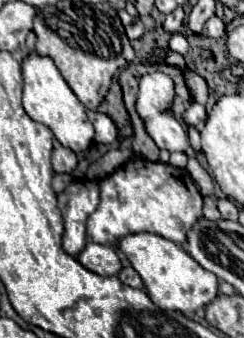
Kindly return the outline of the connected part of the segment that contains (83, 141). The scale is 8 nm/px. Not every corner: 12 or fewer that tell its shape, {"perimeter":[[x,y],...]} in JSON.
{"perimeter":[[50,57],[22,61],[22,105],[74,153],[94,127]]}

